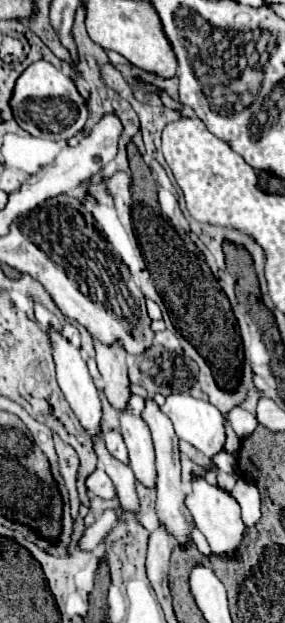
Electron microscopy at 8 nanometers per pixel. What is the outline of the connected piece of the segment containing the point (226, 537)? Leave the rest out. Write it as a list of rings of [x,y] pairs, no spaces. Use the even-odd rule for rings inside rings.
[[[199,478],[193,482],[193,492],[185,498],[185,504],[187,504],[189,512],[193,514],[197,528],[207,538],[211,552],[221,556],[223,560],[235,560],[239,556],[239,548],[243,544],[243,534],[245,534],[245,524],[241,520],[241,508],[237,504],[237,500],[229,492],[215,488],[211,484],[207,484],[203,478]]]

